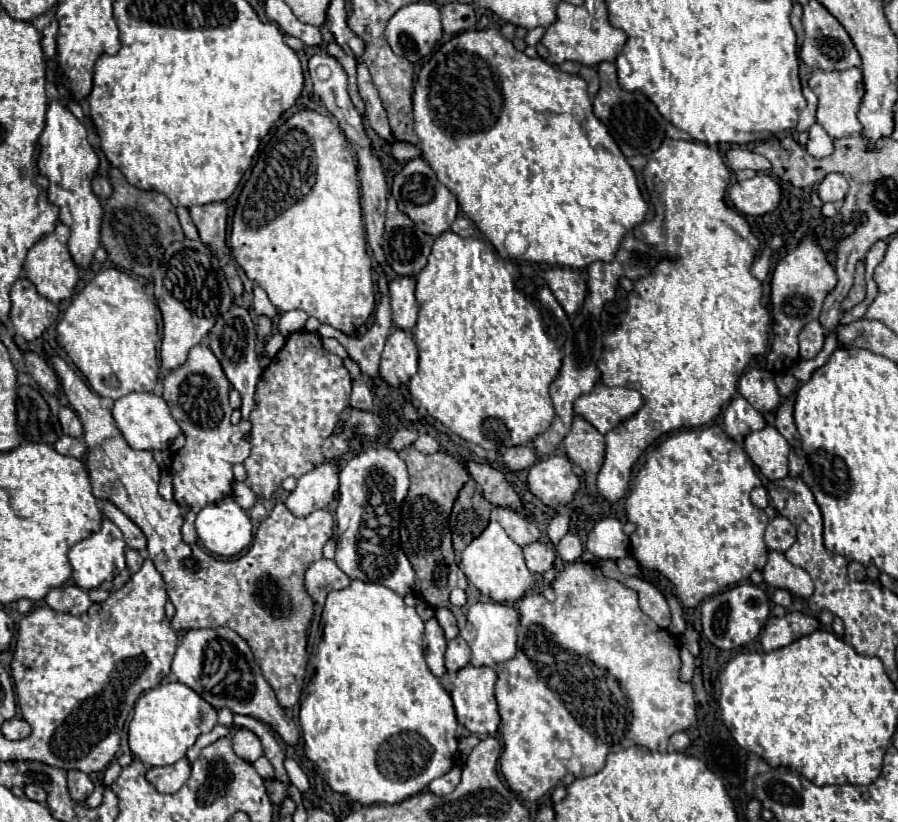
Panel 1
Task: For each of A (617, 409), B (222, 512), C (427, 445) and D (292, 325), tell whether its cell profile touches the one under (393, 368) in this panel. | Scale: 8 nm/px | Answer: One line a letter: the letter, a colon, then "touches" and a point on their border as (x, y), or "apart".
A: apart
B: apart
C: apart
D: apart

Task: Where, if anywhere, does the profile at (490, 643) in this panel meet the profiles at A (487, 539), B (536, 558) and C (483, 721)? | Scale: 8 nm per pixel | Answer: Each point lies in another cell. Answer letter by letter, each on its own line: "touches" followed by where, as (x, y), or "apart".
A: touches (500, 602)
B: apart
C: touches (482, 665)

